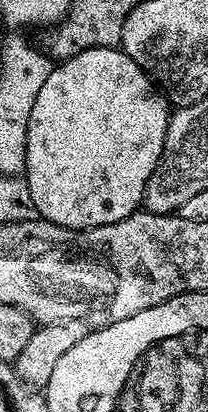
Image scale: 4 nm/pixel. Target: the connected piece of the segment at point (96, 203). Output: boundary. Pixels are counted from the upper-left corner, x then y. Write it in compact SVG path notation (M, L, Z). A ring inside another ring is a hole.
M91 47L74 57L57 62L53 66L50 77L46 77L46 85L42 85L42 90L38 92L38 101L34 101L34 109L30 109L30 121L28 122L26 178L30 185L30 197L36 206L37 216L41 219L48 219L54 225L62 225L75 231L85 231L98 225L110 225L114 221L122 221L141 210L146 181L150 181L150 173L154 173L154 169L162 157L162 145L166 141L169 114L170 104L158 90L157 84L153 83L147 73L122 49Z

